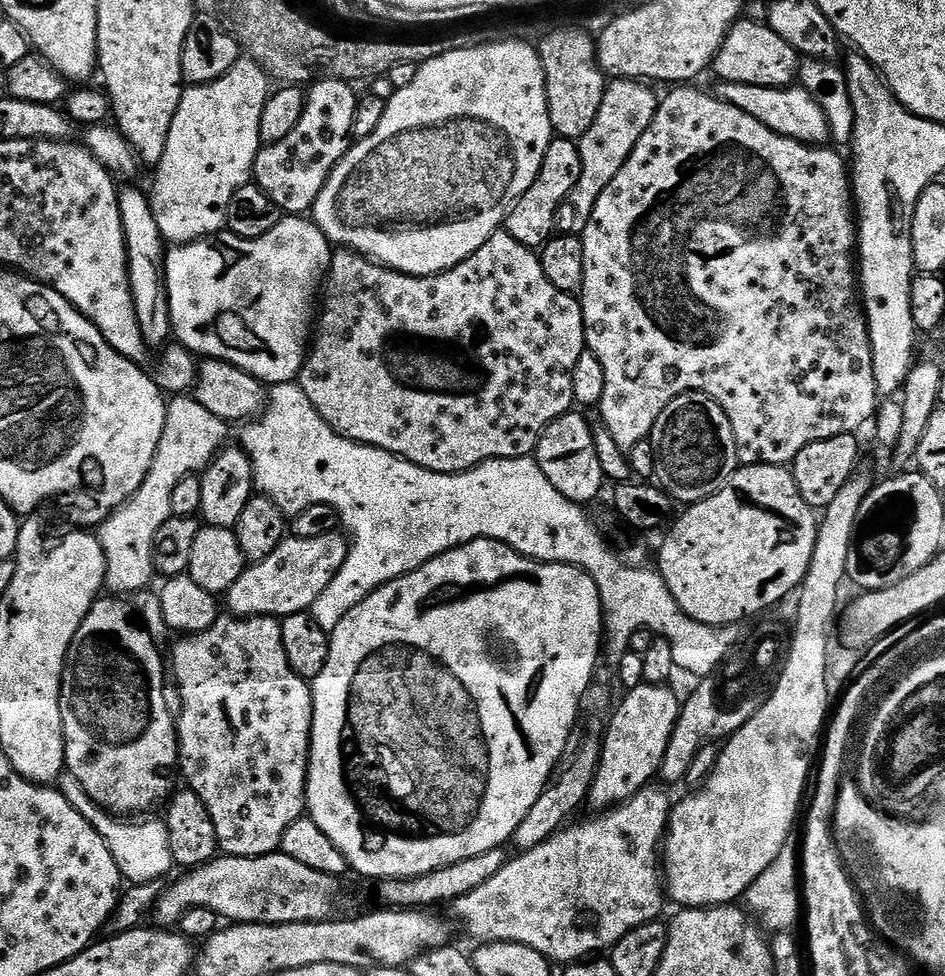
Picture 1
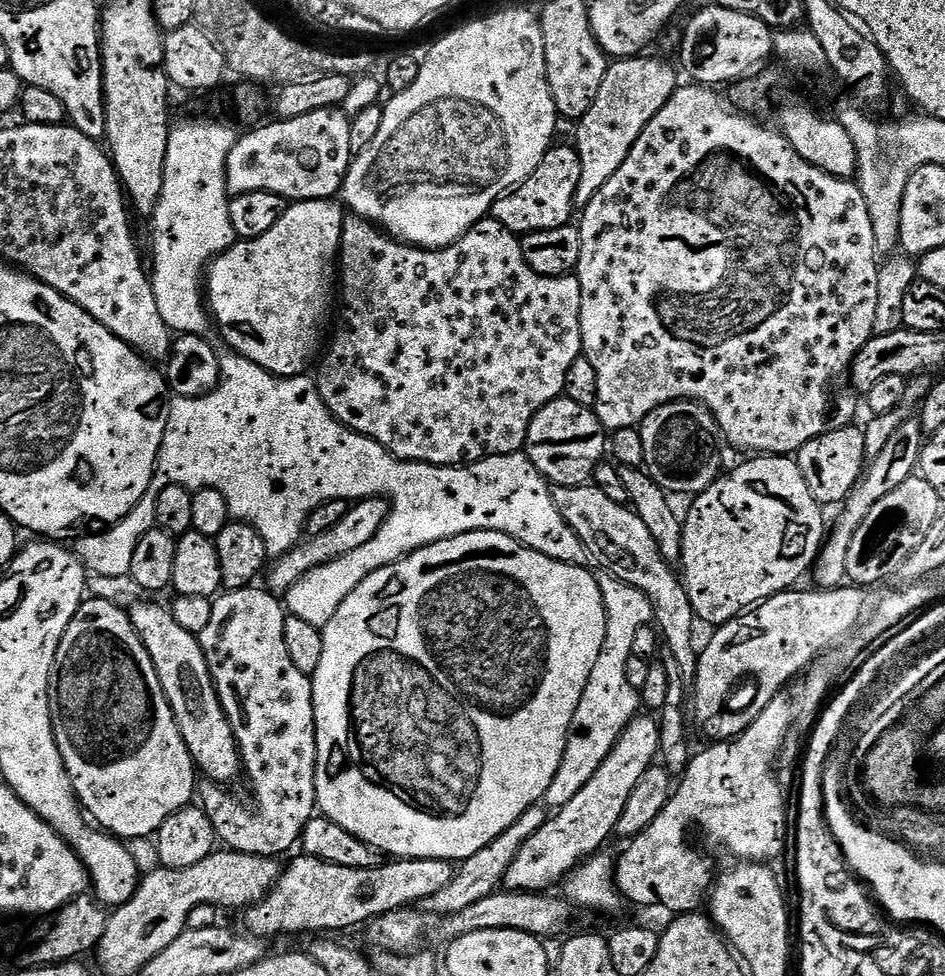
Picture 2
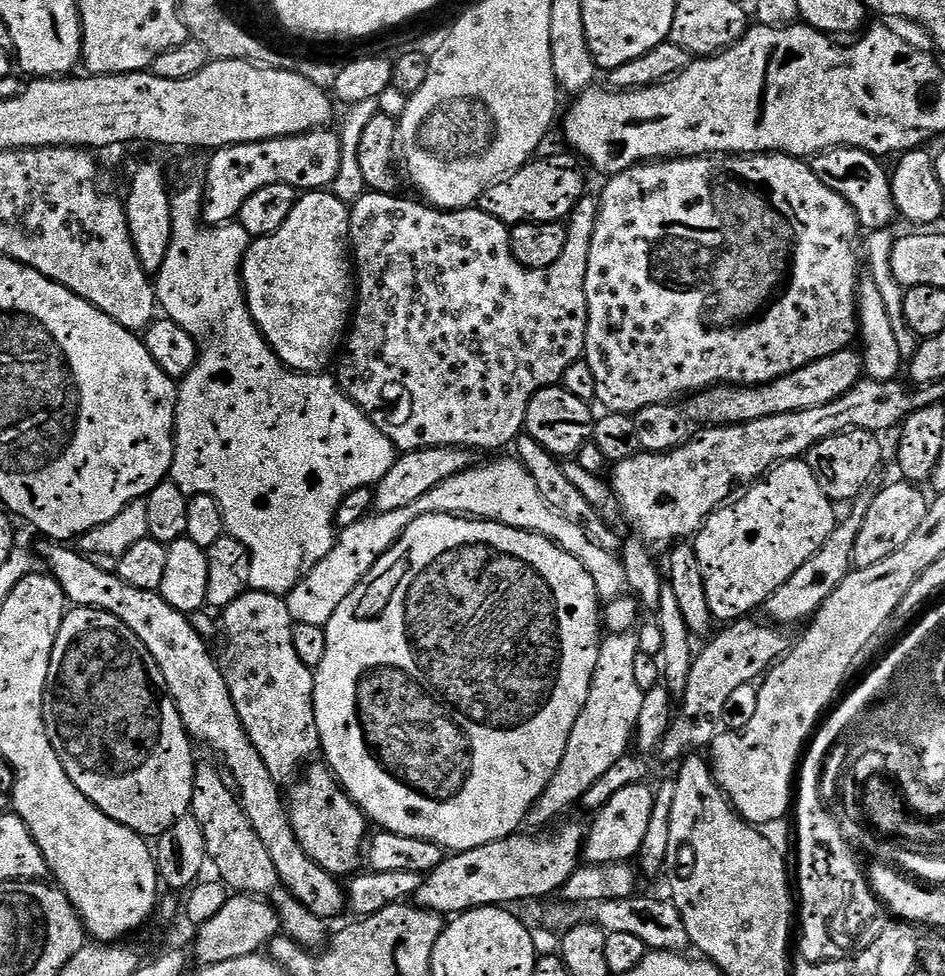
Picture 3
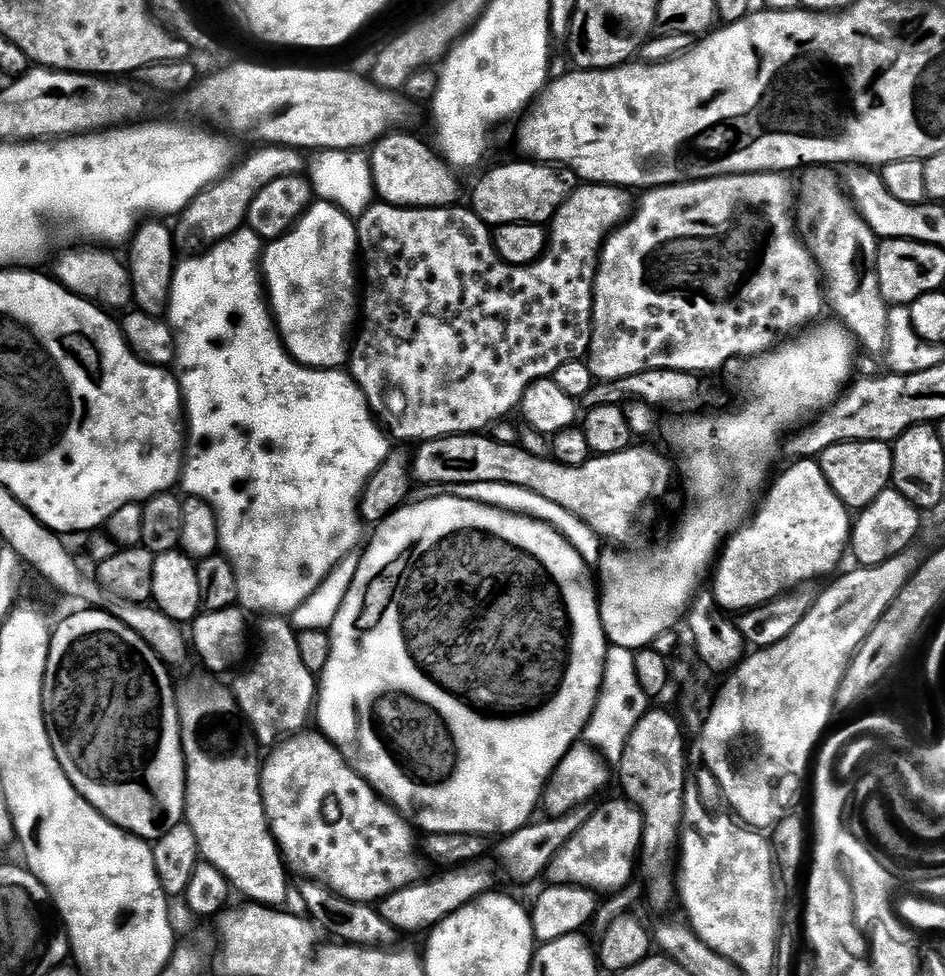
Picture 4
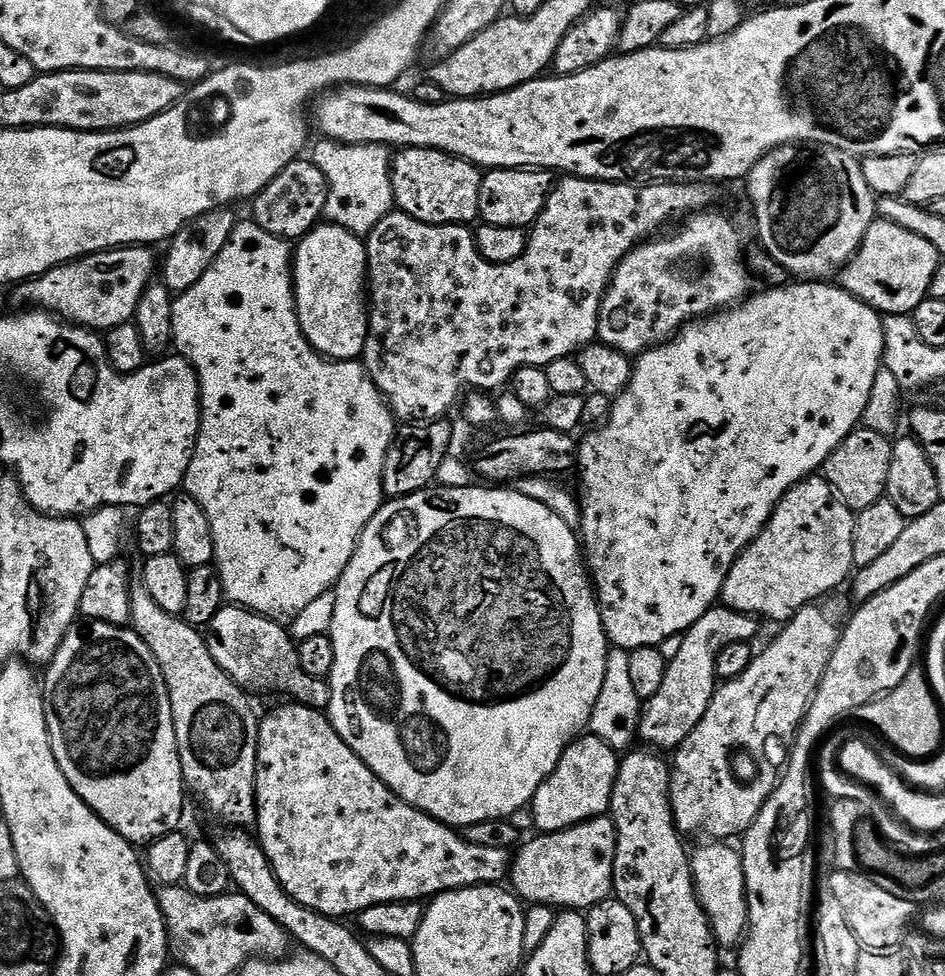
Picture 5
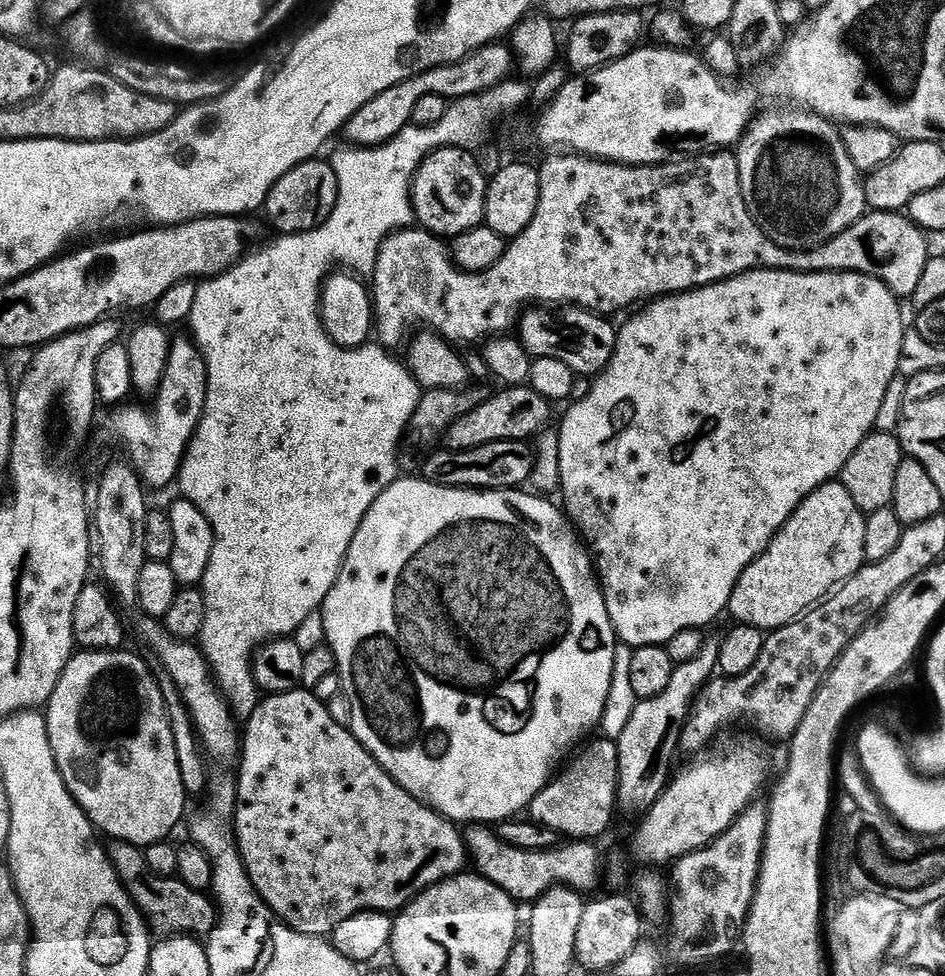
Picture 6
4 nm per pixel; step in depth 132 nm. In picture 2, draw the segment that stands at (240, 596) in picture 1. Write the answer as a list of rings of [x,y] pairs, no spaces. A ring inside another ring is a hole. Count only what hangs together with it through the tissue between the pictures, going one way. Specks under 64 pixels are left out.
[[[369,496],[360,498],[349,507],[346,518],[342,518],[342,522],[338,522],[338,526],[334,526],[331,530],[326,530],[326,534],[318,534],[317,536],[308,536],[303,542],[292,548],[285,556],[279,557],[271,565],[270,571],[267,573],[267,587],[273,593],[285,594],[291,590],[295,583],[306,573],[314,570],[316,567],[322,566],[331,560],[341,558],[342,555],[350,553],[352,550],[363,546],[370,539],[378,534],[383,524],[388,519],[390,504],[387,499],[378,496]]]

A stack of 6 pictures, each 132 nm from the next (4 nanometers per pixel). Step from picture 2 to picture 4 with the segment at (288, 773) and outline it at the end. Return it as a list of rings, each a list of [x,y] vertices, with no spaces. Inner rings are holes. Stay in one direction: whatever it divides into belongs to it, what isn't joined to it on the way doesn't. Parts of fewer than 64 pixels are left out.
[[[269,615],[260,624],[260,653],[252,664],[249,672],[244,672],[237,678],[236,684],[231,685],[232,695],[236,697],[236,704],[240,707],[241,714],[247,720],[252,735],[261,745],[272,746],[281,738],[286,738],[309,727],[308,719],[314,716],[314,709],[318,703],[318,680],[298,654],[297,630],[283,616]]]

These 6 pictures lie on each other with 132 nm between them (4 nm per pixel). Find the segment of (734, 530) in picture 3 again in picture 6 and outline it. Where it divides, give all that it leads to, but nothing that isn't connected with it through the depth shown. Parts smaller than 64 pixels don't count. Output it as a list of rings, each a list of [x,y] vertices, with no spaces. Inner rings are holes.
[[[829,482],[827,484],[824,484],[819,488],[818,490],[814,490],[811,494],[809,494],[808,497],[806,497],[803,502],[798,506],[798,510],[794,510],[794,514],[790,519],[783,524],[782,527],[778,530],[778,534],[775,536],[774,539],[770,542],[770,546],[764,551],[764,553],[761,554],[755,560],[754,563],[752,563],[750,566],[746,566],[746,570],[742,574],[742,578],[738,578],[738,582],[734,586],[734,594],[730,598],[730,602],[728,603],[726,612],[727,615],[730,617],[731,615],[733,616],[733,621],[735,621],[736,624],[745,624],[746,626],[754,626],[755,628],[761,629],[761,630],[775,630],[778,628],[787,628],[789,624],[792,623],[794,620],[799,620],[801,616],[804,615],[805,612],[813,609],[816,607],[817,604],[821,603],[827,597],[829,594],[835,593],[836,589],[840,587],[841,584],[844,583],[845,580],[849,580],[851,576],[856,573],[860,568],[864,567],[866,561],[864,559],[864,547],[866,546],[866,516],[865,513],[861,512],[860,508],[858,506],[854,506],[854,498],[850,498],[850,490],[846,490],[846,486],[842,483],[839,482]]]

